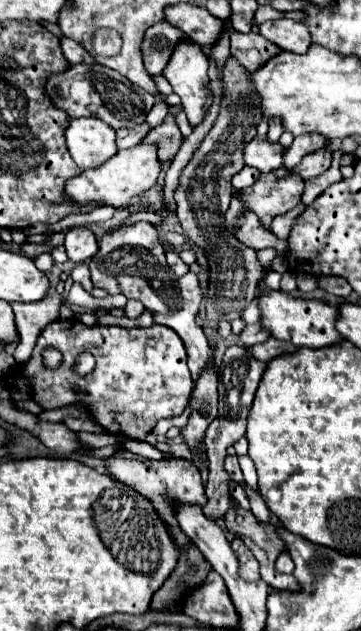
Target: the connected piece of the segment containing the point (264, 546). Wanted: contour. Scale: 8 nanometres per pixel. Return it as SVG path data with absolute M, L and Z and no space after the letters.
M232 506L232 510L228 510L224 520L226 520L228 530L234 532L236 536L244 538L246 546L254 552L256 560L260 562L261 579L266 580L276 590L292 592L300 590L293 575L285 577L283 574L274 572L274 560L278 558L278 554L282 554L286 550L286 542L280 538L278 528L274 524L262 524L256 520L252 510L234 508L234 506Z

